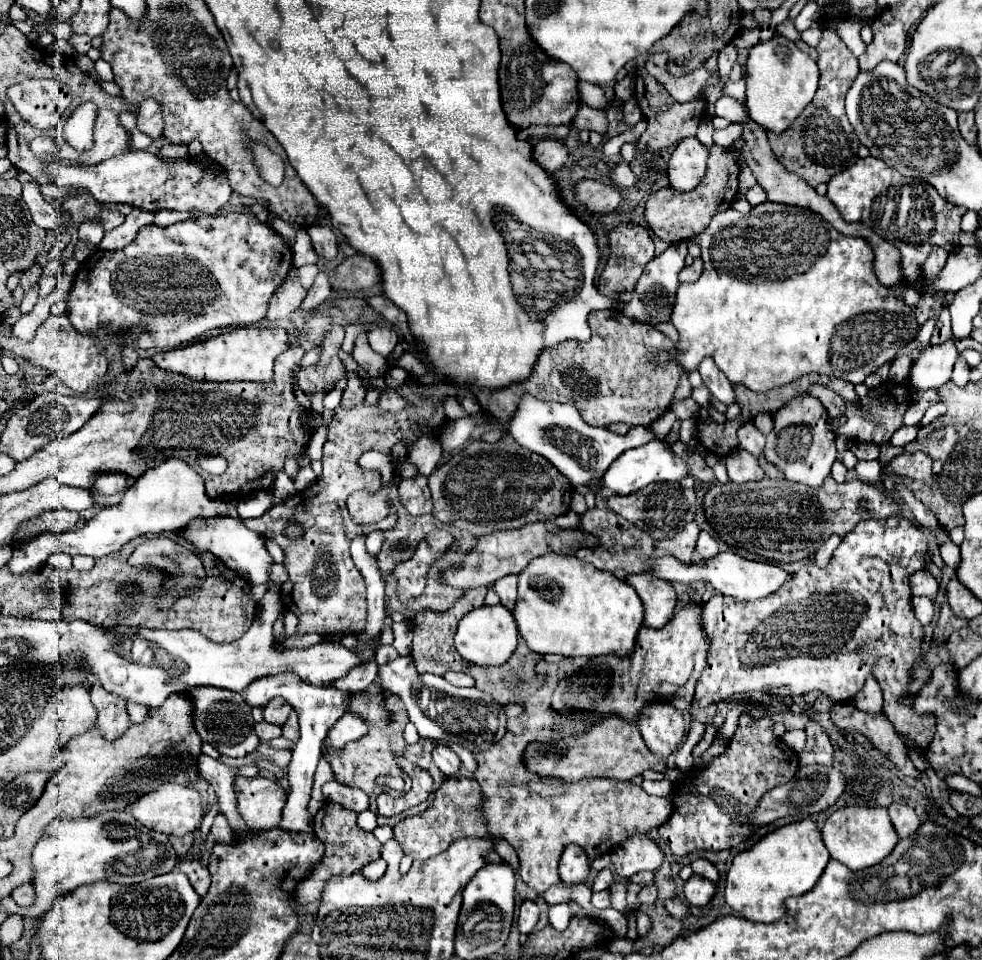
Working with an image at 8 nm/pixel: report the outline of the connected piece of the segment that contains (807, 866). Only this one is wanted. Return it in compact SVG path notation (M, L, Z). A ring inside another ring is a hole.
M811 819L789 823L765 835L759 843L733 859L725 881L725 899L731 909L743 917L759 923L773 923L785 915L787 897L805 895L817 885L829 859L821 831Z

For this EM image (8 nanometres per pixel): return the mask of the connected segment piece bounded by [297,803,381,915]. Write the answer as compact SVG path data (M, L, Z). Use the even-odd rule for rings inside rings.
M327 803L313 817L313 829L315 829L315 835L323 839L321 843L325 843L325 857L323 857L321 865L317 865L315 871L297 885L297 897L299 897L300 905L316 915L321 902L323 883L331 875L351 875L351 873L357 873L365 863L379 859L381 843L373 837L373 833L367 833L367 831L359 829L355 811L345 811L343 807L339 807L335 803Z

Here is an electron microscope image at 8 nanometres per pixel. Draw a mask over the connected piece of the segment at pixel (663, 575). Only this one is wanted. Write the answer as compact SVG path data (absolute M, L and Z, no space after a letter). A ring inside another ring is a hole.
M725 551L725 553L719 553L711 559L697 559L697 561L691 561L691 563L679 561L673 555L663 555L663 557L645 559L643 565L645 565L645 571L649 571L651 575L655 575L663 581L669 581L669 583L691 585L691 583L697 583L697 581L709 581L721 595L729 595L729 597L735 597L739 601L755 601L755 599L767 597L775 589L779 589L785 583L785 579L789 577L789 573L783 571L781 567L777 567L777 565L749 561L749 559L735 555L733 551Z

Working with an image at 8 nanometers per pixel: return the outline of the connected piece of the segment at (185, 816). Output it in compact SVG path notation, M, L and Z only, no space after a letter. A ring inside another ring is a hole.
M163 783L159 785L159 789L135 799L133 803L127 805L127 811L145 827L151 827L159 833L165 835L187 835L193 833L201 821L203 821L203 803L201 803L201 795L187 785L179 785L179 783Z

